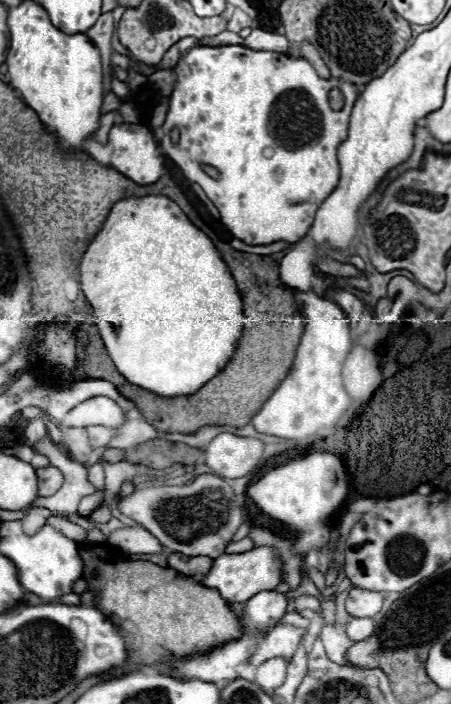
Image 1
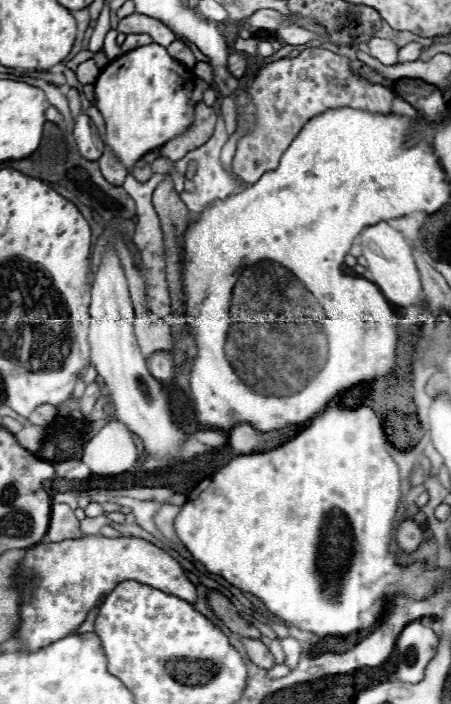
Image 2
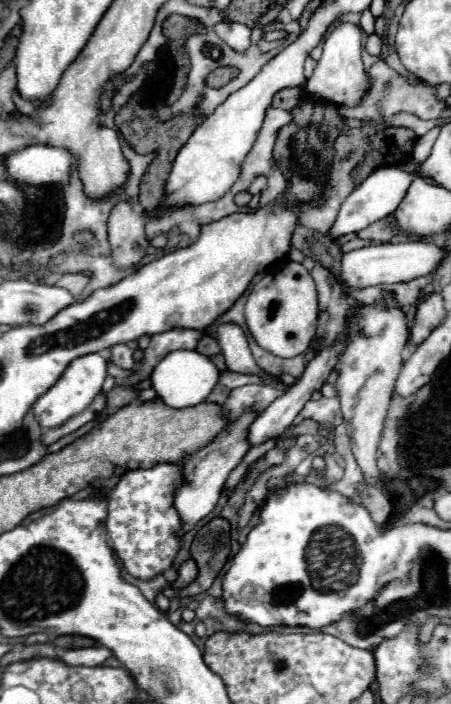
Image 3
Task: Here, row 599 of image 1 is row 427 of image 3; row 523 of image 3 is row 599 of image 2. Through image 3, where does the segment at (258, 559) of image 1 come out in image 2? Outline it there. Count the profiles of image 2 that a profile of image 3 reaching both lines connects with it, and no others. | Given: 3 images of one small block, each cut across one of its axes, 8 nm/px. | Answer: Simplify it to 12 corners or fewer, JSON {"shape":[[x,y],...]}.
{"shape":[[132,536],[32,546],[22,650],[72,634],[124,580],[190,604],[198,590]]}

